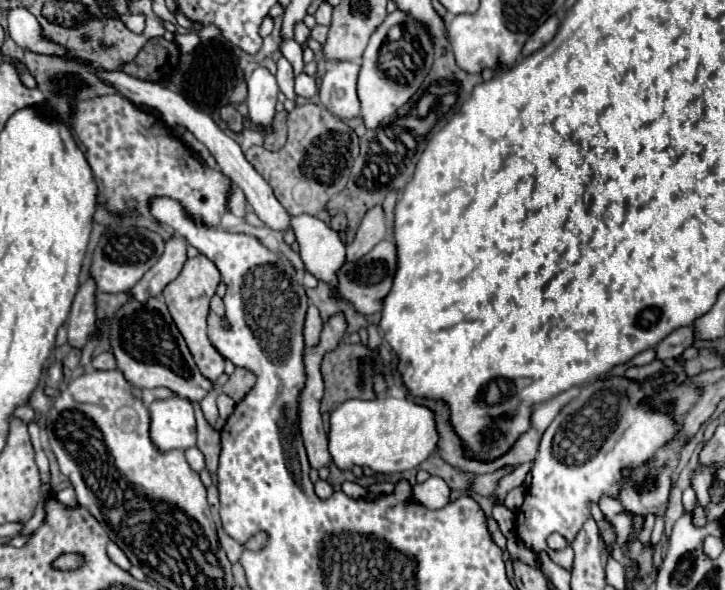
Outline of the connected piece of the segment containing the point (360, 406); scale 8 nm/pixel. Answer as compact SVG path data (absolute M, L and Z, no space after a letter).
M378 398L378 400L346 400L330 414L328 450L332 462L344 472L354 466L370 468L380 474L404 472L418 468L436 450L438 432L434 414L414 404L408 398Z

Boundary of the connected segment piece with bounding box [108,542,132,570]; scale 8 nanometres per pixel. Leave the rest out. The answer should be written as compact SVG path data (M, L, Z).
M114 542L108 544L108 558L110 558L114 564L118 564L122 570L130 570L130 566L132 566L130 560L126 558L126 554L124 554Z

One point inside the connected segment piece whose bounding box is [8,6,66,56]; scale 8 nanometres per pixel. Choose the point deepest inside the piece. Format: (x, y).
(25, 30)

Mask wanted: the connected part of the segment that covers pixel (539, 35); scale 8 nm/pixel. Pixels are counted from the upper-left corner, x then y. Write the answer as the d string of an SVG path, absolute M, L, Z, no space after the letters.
M550 16L550 18L548 18L548 20L546 20L546 22L532 34L532 38L528 38L528 42L524 44L522 54L528 56L528 54L540 50L544 44L548 44L548 42L554 38L554 34L556 34L558 24L560 24L560 20L558 20L556 16Z

